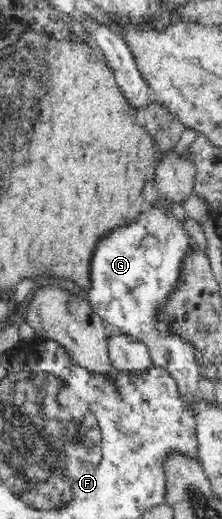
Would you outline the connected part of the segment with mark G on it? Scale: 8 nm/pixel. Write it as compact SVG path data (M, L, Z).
M152 209L149 214L142 212L137 223L123 225L102 238L93 257L93 286L88 302L108 327L133 335L149 347L153 364L174 379L175 397L196 422L201 401L198 398L199 367L194 362L192 348L168 336L164 326L154 320L156 307L176 283L182 253L194 244L178 224L173 217Z

